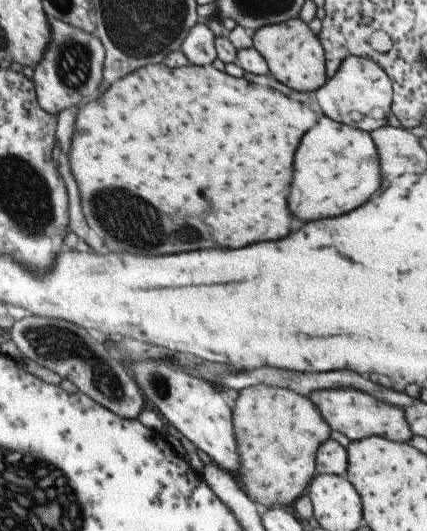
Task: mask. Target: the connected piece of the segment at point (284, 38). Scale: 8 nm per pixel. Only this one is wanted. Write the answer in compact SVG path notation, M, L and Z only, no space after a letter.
M300 19L265 25L250 33L252 47L263 57L269 74L292 91L316 91L326 81L324 52L317 36Z

